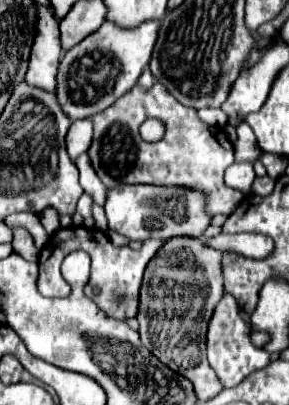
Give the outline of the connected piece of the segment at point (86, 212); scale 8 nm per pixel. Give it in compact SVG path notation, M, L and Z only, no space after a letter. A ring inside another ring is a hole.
M83 193L83 195L81 195L81 199L79 199L79 203L77 203L77 211L85 217L85 227L93 227L91 205L93 205L93 199L91 199L87 193Z

